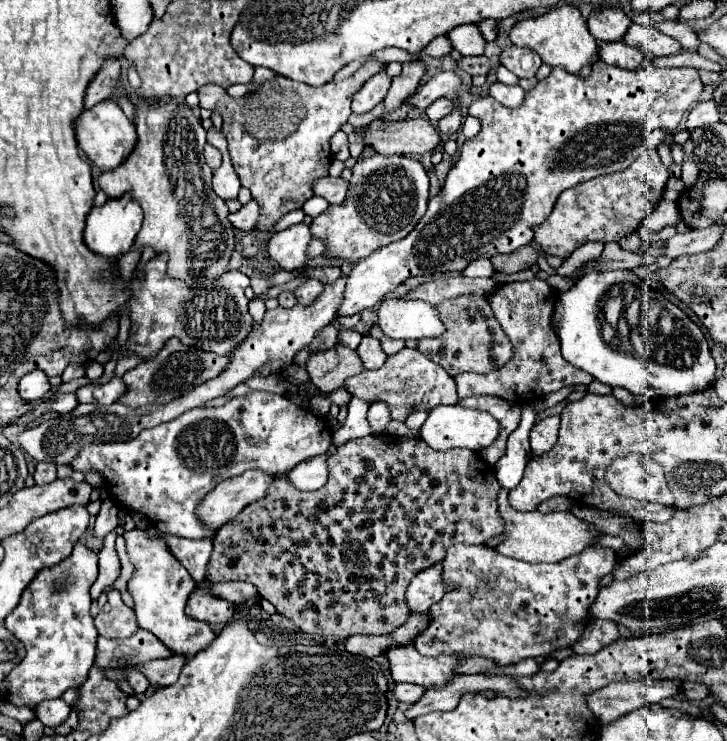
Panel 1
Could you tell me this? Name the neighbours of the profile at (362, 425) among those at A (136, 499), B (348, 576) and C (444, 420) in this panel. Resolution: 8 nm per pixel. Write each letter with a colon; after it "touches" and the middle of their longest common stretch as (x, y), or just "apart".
A: touches (331, 438)
B: touches (352, 439)
C: apart

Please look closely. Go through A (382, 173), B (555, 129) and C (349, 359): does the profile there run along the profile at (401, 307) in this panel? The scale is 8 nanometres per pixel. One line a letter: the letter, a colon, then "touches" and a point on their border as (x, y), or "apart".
A: apart
B: touches (382, 300)
C: apart

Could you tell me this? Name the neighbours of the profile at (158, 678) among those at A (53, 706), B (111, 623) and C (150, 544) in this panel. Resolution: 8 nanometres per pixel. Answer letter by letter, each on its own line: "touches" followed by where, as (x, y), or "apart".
A: apart
B: apart
C: touches (181, 655)

